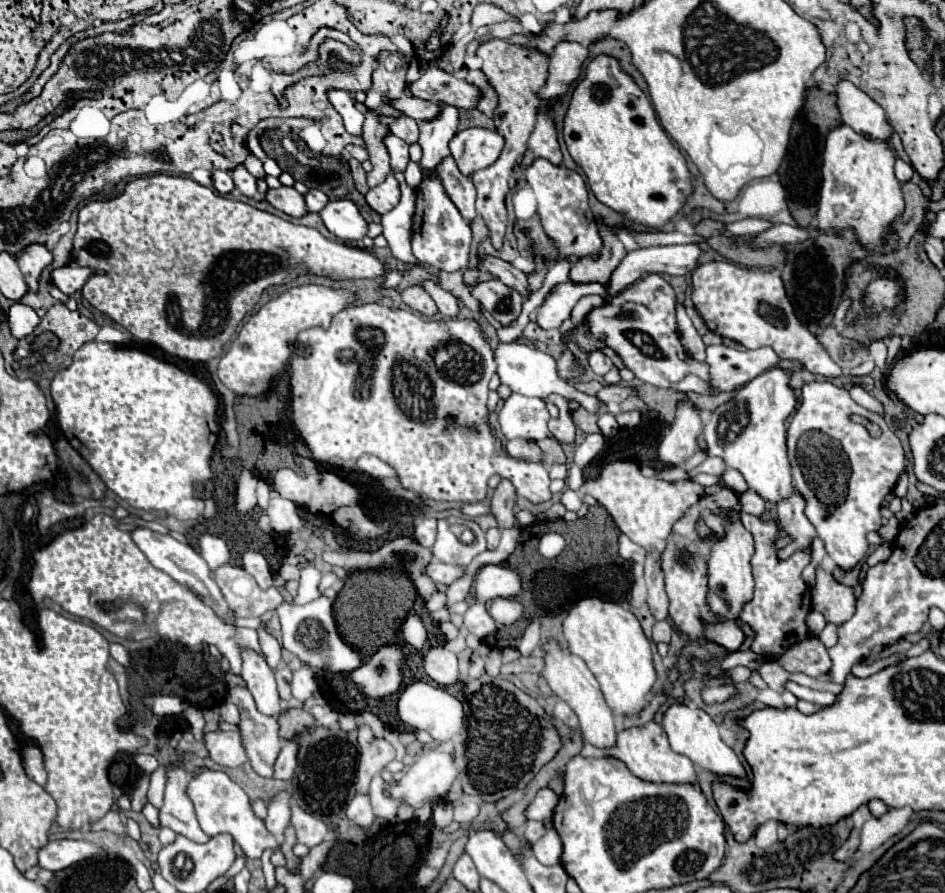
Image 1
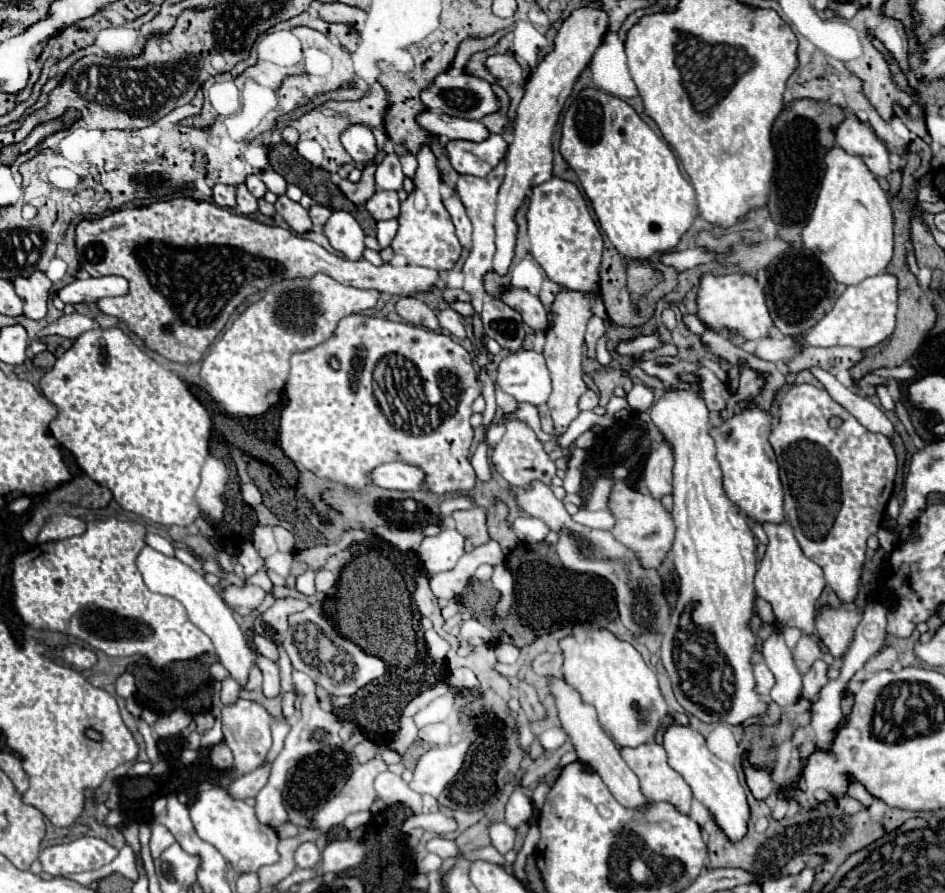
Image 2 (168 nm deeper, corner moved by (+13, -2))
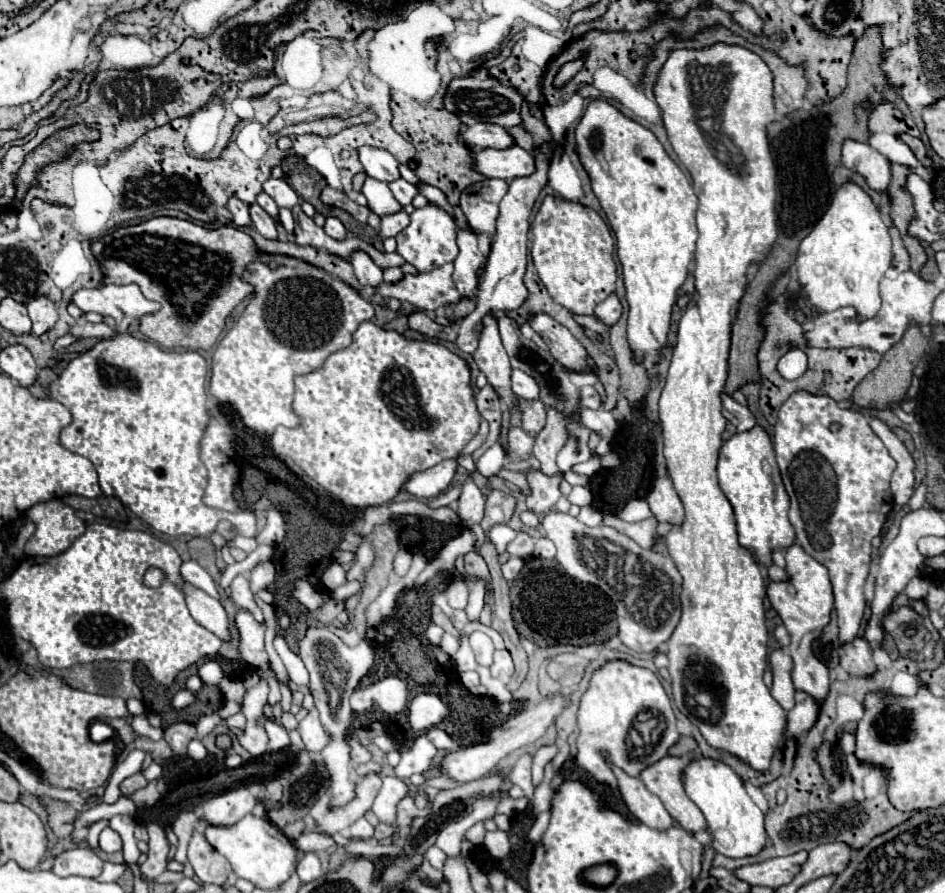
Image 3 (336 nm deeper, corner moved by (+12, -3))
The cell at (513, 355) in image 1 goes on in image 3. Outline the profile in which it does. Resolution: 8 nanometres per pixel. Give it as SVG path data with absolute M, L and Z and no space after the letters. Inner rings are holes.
M512 370L512 392L518 398L524 400L536 400L540 394L540 388L532 376L528 376L522 370Z

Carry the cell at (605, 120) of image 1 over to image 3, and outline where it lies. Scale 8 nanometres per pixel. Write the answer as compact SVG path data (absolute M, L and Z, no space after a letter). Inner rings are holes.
M604 98L592 100L584 110L576 132L576 152L590 176L592 190L606 212L610 228L616 238L616 254L622 264L622 276L626 286L626 300L630 306L628 312L628 342L636 356L652 356L652 360L660 358L660 350L666 344L666 334L670 328L670 310L676 302L678 288L684 284L688 268L694 260L694 246L698 240L696 230L696 208L698 196L686 178L686 174L678 168L678 164L666 154L664 146L658 138L642 124L624 116L616 106L606 102Z

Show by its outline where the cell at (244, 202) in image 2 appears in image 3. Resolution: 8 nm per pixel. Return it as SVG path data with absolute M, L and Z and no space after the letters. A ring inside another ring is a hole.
M258 204L250 206L250 218L254 228L264 236L264 238L276 238L276 226L274 220L270 218L270 214L266 210L262 210Z

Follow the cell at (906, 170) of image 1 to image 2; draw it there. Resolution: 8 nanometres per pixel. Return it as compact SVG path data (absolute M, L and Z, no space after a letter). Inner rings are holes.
M845 119L837 127L837 145L847 153L857 153L875 177L887 177L891 173L889 151L869 123Z

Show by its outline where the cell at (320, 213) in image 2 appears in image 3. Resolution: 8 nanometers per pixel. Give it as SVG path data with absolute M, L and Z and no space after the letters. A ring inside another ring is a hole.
M328 216L328 218L326 218L324 232L326 232L328 236L336 238L336 240L340 240L340 238L344 238L344 236L346 236L346 228L344 228L344 224L342 224L338 218L332 218L332 216Z

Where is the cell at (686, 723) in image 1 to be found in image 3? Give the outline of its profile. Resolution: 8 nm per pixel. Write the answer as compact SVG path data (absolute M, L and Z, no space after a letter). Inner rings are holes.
M706 756L692 758L688 766L682 770L682 782L684 782L684 790L688 798L702 810L708 826L712 830L724 830L732 838L730 846L720 844L720 840L714 840L716 852L730 858L744 858L744 856L758 854L766 846L764 814L746 794L740 776L728 764L706 758Z

